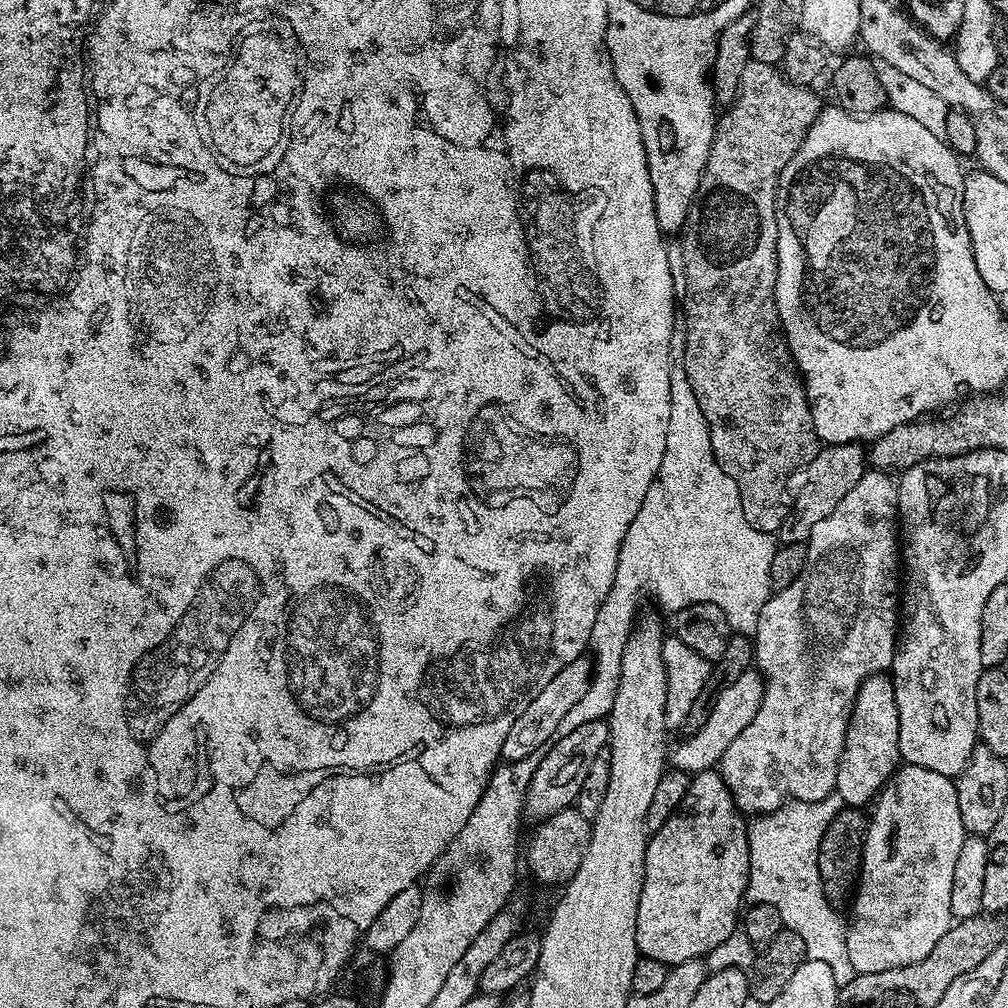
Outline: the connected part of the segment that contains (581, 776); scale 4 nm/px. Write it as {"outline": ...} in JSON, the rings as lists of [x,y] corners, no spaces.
{"outline":[[[607,719],[586,722],[578,726],[578,730],[570,730],[570,734],[559,737],[540,756],[538,770],[534,770],[534,778],[530,778],[528,793],[524,795],[523,811],[528,816],[532,815],[533,821],[539,822],[547,816],[558,814],[558,810],[573,807],[578,798],[578,790],[582,790],[582,781],[586,779],[586,773],[590,770],[594,758],[598,758],[598,750],[607,746]]]}

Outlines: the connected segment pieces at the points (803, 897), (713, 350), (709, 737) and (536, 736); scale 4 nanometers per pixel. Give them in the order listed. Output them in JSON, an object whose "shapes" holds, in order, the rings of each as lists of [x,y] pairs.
{"shapes":[[[[836,791],[826,798],[806,802],[805,800],[789,800],[778,810],[765,812],[755,817],[756,821],[748,824],[748,853],[750,866],[748,867],[747,899],[754,904],[769,904],[778,910],[778,918],[782,918],[785,928],[799,934],[802,943],[806,945],[806,957],[814,962],[826,962],[830,971],[834,973],[837,986],[850,983],[858,974],[854,965],[850,963],[850,953],[846,950],[846,920],[839,916],[837,909],[826,898],[822,878],[818,874],[818,850],[822,842],[822,834],[834,822],[834,818],[845,807],[842,798]]],[[[751,59],[746,62],[746,70],[742,70],[742,82],[736,95],[736,99],[727,105],[728,112],[716,121],[716,133],[710,146],[710,154],[706,158],[706,166],[702,170],[702,178],[698,182],[698,194],[694,198],[692,208],[688,212],[688,221],[682,229],[682,282],[686,286],[686,294],[682,298],[682,319],[684,321],[684,369],[686,378],[694,390],[694,398],[698,398],[698,406],[702,406],[702,414],[708,423],[710,430],[710,446],[714,450],[714,458],[718,458],[718,466],[734,478],[738,486],[738,494],[742,498],[742,514],[746,514],[746,522],[754,526],[754,530],[762,530],[773,534],[779,533],[784,515],[788,513],[786,493],[788,491],[788,479],[796,473],[796,469],[810,463],[820,451],[822,442],[814,430],[814,418],[812,408],[808,405],[808,395],[804,389],[804,377],[797,368],[792,351],[788,348],[788,339],[784,336],[784,328],[780,325],[780,315],[776,305],[776,279],[778,278],[778,218],[776,217],[776,187],[780,181],[782,170],[790,158],[802,146],[802,142],[808,136],[810,126],[818,118],[822,101],[820,96],[807,84],[795,84],[784,77],[783,71],[775,64],[758,62]]],[[[749,670],[734,678],[734,682],[730,682],[730,686],[726,686],[726,690],[718,694],[710,710],[710,718],[702,722],[697,732],[685,735],[683,737],[685,740],[673,752],[671,749],[671,767],[675,771],[689,774],[715,769],[720,763],[722,754],[726,754],[726,750],[730,747],[730,742],[734,742],[734,738],[738,738],[738,734],[742,734],[742,730],[746,730],[746,726],[754,722],[754,714],[758,712],[758,706],[762,706],[763,693],[764,677],[759,671]]],[[[583,654],[566,666],[562,666],[562,670],[558,670],[558,674],[554,674],[554,678],[550,678],[550,682],[546,682],[546,686],[542,686],[542,690],[538,690],[538,694],[530,702],[530,706],[526,706],[526,710],[522,710],[522,714],[518,714],[514,726],[510,726],[510,734],[506,734],[506,742],[502,742],[501,761],[521,760],[527,756],[535,756],[556,736],[558,722],[562,722],[562,718],[566,718],[566,714],[570,714],[572,707],[590,688],[592,666],[593,661]]]]}

